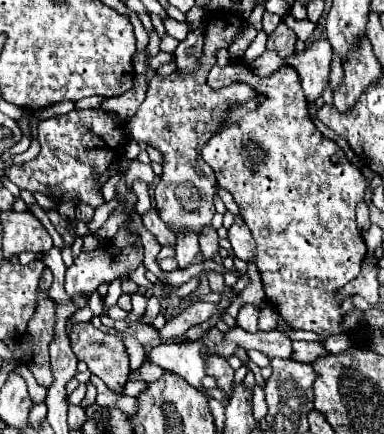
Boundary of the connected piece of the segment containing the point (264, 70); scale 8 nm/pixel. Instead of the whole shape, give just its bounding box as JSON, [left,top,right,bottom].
[250,49,284,77]

